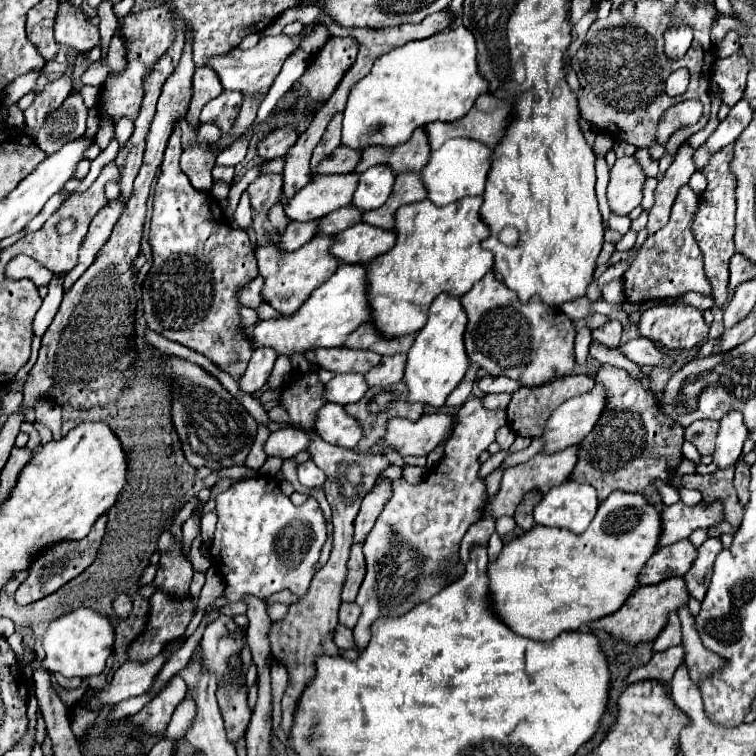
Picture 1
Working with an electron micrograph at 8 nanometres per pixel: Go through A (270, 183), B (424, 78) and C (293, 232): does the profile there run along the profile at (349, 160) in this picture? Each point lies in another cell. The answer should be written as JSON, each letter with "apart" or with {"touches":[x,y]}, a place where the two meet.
{"A":"apart","B":{"touches":[351,147]},"C":"apart"}

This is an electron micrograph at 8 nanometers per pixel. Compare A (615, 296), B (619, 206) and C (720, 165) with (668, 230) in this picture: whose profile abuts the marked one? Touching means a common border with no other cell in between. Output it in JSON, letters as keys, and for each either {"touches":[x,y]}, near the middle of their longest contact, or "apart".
{"A":{"touches":[622,288]},"B":"apart","C":{"touches":[700,249]}}

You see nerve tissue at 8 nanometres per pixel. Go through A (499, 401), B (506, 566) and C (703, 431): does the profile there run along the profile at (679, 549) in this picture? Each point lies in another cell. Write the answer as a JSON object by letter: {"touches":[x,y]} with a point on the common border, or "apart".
{"A":"apart","B":{"touches":[645,564]},"C":"apart"}

